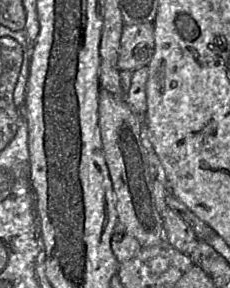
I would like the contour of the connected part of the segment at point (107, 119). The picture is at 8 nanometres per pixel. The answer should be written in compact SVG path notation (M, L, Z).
M105 89L99 92L99 127L113 190L116 197L118 223L134 236L142 247L164 239L162 217L157 210L148 154L141 137L142 118L127 103L125 96L116 96Z

